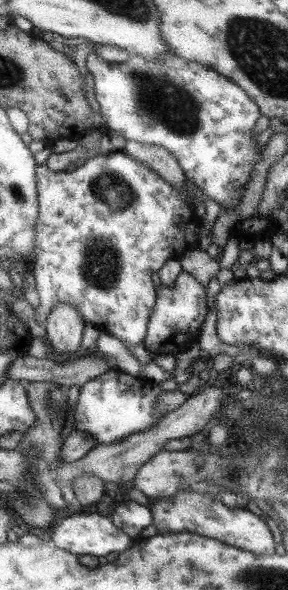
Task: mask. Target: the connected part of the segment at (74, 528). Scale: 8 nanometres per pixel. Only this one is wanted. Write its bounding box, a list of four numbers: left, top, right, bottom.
[48,513,132,560]

